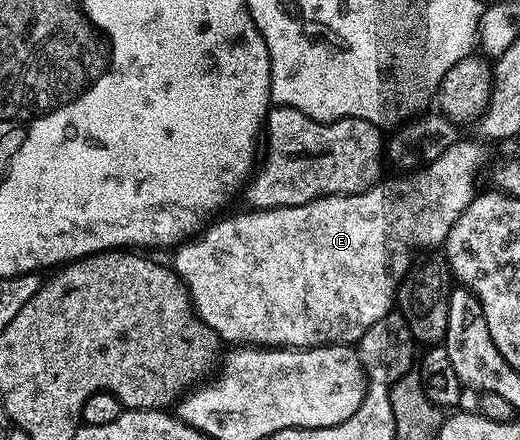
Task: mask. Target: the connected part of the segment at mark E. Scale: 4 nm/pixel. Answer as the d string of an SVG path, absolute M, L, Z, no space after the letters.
M457 140L433 162L426 162L411 172L401 173L396 176L400 178L392 178L389 182L381 180L366 192L335 194L334 196L319 198L310 204L298 204L297 206L279 206L269 210L249 209L244 212L248 214L236 214L233 218L222 219L221 222L214 223L215 221L213 221L207 227L207 229L209 228L208 231L205 229L175 247L176 259L171 259L170 265L188 290L193 310L225 343L232 342L228 344L266 346L269 348L307 348L310 346L339 346L341 344L359 343L362 335L370 328L374 328L374 324L378 324L378 320L382 320L382 316L393 313L396 306L396 290L400 287L400 281L406 276L406 272L411 268L414 261L412 250L420 250L423 246L439 247L443 244L460 213L470 204L470 200L476 197L478 193L476 173L483 168L484 161L486 161L485 166L489 161L487 152L479 146L481 143L476 142Z

